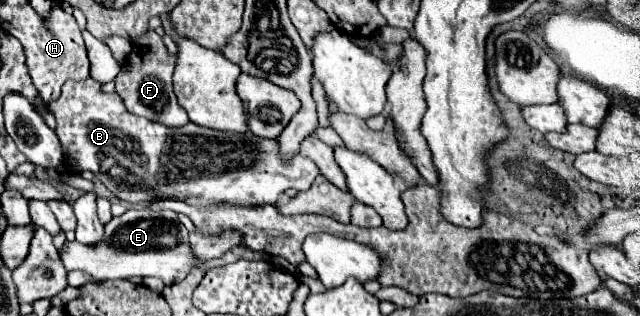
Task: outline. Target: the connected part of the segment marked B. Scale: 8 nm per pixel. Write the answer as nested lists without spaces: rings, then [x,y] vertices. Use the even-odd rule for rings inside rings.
[[[88,77],[86,81],[68,81],[68,83],[64,83],[64,87],[62,87],[62,95],[58,97],[58,99],[54,99],[52,103],[48,103],[48,109],[54,113],[54,117],[56,117],[56,135],[58,135],[58,139],[60,139],[60,143],[62,143],[62,149],[64,149],[64,161],[62,161],[62,165],[56,169],[56,173],[58,173],[58,181],[60,183],[66,183],[66,179],[72,175],[72,173],[76,173],[76,175],[80,175],[82,171],[92,171],[116,197],[120,197],[120,199],[126,199],[126,201],[132,201],[132,203],[146,203],[146,201],[152,201],[152,199],[164,199],[164,197],[168,197],[168,199],[182,199],[182,201],[186,201],[186,203],[192,203],[192,205],[200,205],[200,207],[206,207],[206,205],[218,205],[218,203],[232,203],[232,205],[266,205],[266,203],[276,203],[278,201],[278,195],[280,193],[284,193],[286,189],[296,189],[296,191],[306,191],[310,185],[312,185],[312,181],[314,181],[314,177],[320,173],[318,171],[318,167],[316,167],[316,163],[314,161],[310,161],[308,157],[302,157],[302,155],[292,155],[290,159],[284,159],[282,155],[280,155],[280,141],[278,139],[260,139],[260,137],[256,137],[256,135],[252,135],[250,131],[246,131],[244,135],[236,135],[234,131],[212,131],[210,127],[200,127],[200,125],[196,125],[196,123],[188,123],[188,125],[184,125],[184,127],[180,127],[180,129],[170,129],[170,127],[166,127],[166,125],[160,125],[160,123],[156,123],[156,121],[150,121],[150,119],[144,119],[144,117],[138,117],[138,115],[132,115],[126,107],[124,107],[124,101],[120,99],[120,95],[116,95],[116,93],[104,93],[102,91],[102,83],[98,83],[98,81],[94,81],[92,77]],[[106,159],[110,159],[110,163],[114,165],[114,161],[122,167],[122,173],[110,173],[110,163],[106,161]]]

